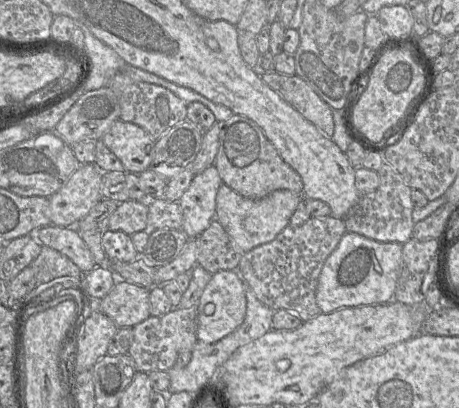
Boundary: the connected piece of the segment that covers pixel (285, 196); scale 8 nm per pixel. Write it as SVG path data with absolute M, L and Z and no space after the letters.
M222 182L216 195L215 219L223 226L240 252L272 241L286 226L303 194L275 190L262 199L249 199Z

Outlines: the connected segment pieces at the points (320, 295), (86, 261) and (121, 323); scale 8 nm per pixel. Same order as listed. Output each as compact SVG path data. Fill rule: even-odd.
M346 232L325 260L318 277L316 303L321 312L392 301L400 273L402 246L398 242L379 242L358 233Z
M48 225L37 229L34 236L41 245L68 257L83 273L97 266L79 231L74 227Z
M118 279L110 292L94 302L118 328L134 327L151 316L149 290L141 285Z

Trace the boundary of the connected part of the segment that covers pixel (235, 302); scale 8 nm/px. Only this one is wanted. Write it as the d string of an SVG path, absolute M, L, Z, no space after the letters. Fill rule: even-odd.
M220 270L212 274L197 305L197 339L212 344L237 329L246 314L246 283L237 270Z

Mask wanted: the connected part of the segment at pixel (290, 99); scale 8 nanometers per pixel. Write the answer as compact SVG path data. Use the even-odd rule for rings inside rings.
M277 71L265 72L261 78L305 119L314 124L328 138L332 138L334 134L333 109L323 101L302 78L296 74L285 75Z

